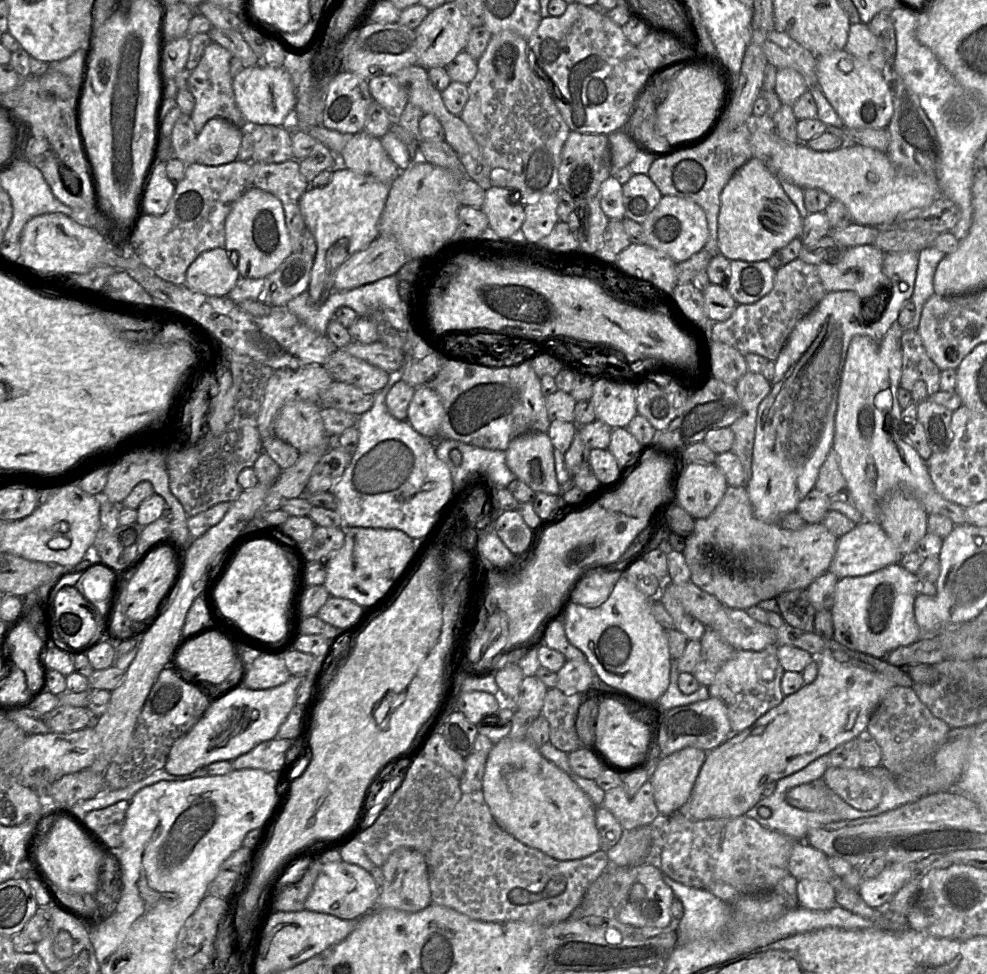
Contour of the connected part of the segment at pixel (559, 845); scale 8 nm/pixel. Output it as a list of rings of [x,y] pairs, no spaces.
[[[509,736],[503,738],[494,744],[492,750],[487,755],[485,772],[483,776],[482,792],[484,799],[489,806],[492,816],[498,825],[508,834],[519,840],[524,845],[537,849],[551,858],[557,860],[576,860],[590,856],[591,854],[601,850],[599,833],[596,826],[596,810],[597,807],[589,798],[589,796],[560,768],[552,762],[544,758],[539,749],[533,746],[527,739],[514,740]]]

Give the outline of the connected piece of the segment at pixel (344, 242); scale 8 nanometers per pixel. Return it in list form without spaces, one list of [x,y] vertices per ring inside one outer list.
[[[348,168],[335,170],[331,182],[319,189],[308,189],[299,206],[305,226],[314,235],[317,252],[308,288],[313,305],[322,305],[334,291],[337,269],[353,254],[366,249],[379,236],[379,220],[389,195],[390,185]]]

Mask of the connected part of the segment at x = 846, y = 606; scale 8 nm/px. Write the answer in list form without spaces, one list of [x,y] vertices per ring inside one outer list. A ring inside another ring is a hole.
[[[900,563],[888,565],[863,576],[841,578],[837,582],[834,603],[830,609],[834,619],[832,640],[846,649],[874,658],[880,658],[891,648],[912,644],[921,639],[914,613],[915,600],[921,594],[934,595],[935,592],[936,583],[920,580]]]

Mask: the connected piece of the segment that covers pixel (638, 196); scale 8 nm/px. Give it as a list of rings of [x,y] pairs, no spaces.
[[[633,174],[623,186],[626,217],[642,224],[662,198],[648,175]]]

